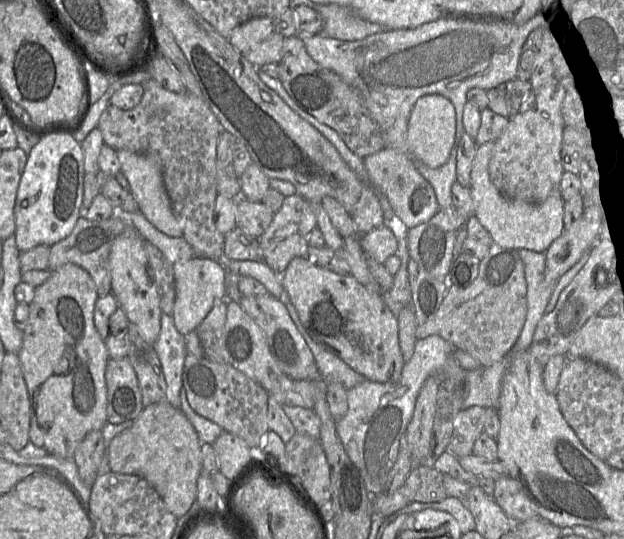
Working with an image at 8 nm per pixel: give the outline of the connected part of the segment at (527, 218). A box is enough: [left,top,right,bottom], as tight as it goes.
[471,141,564,252]

